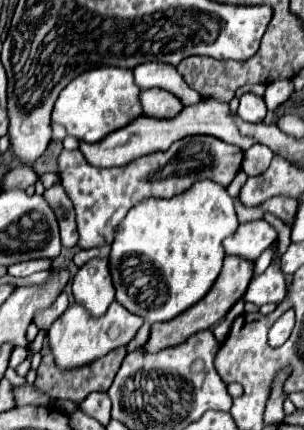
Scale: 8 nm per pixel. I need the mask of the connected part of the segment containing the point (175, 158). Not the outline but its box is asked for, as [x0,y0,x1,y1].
[58,136,244,248]

